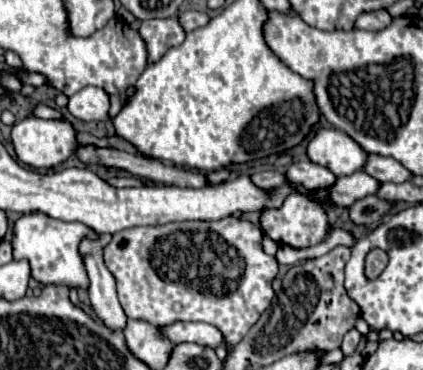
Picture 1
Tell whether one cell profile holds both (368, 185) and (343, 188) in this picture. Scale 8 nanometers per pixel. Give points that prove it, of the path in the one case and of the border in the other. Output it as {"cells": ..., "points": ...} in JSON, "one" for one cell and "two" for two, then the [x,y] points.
{"cells":"one","points":[[355,191]]}

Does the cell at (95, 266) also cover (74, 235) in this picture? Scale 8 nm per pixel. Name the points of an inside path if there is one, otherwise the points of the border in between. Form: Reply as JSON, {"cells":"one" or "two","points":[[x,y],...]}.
{"cells":"two","points":[[87,290],[90,286],[90,280],[86,271],[84,256],[80,251],[80,245],[86,239],[95,241],[101,235]]}

